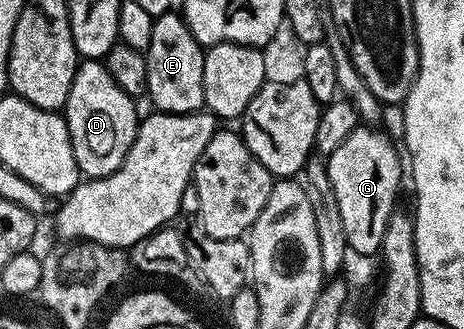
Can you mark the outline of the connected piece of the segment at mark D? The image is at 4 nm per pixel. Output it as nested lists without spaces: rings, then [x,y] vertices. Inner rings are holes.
[[[85,60],[78,65],[63,117],[69,125],[77,169],[86,179],[107,176],[123,164],[139,125],[139,113],[133,104],[134,99],[112,78],[104,61]]]

